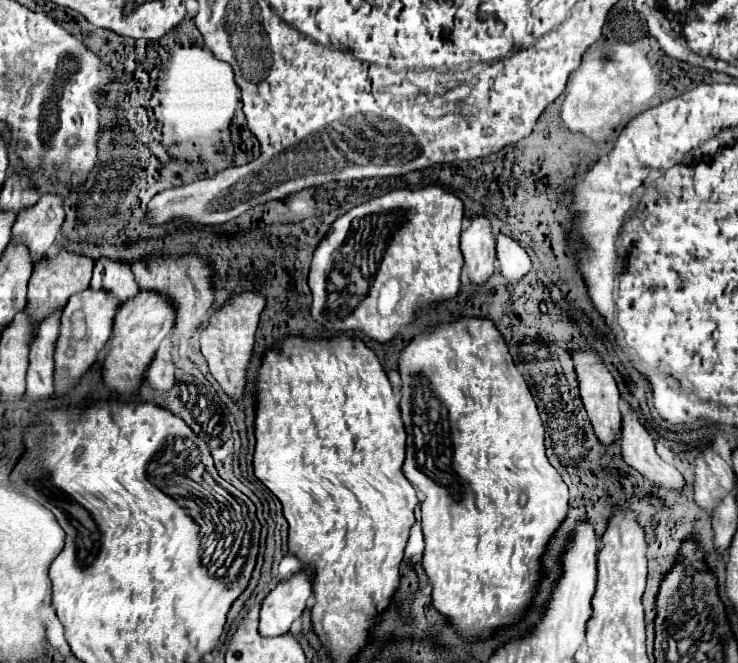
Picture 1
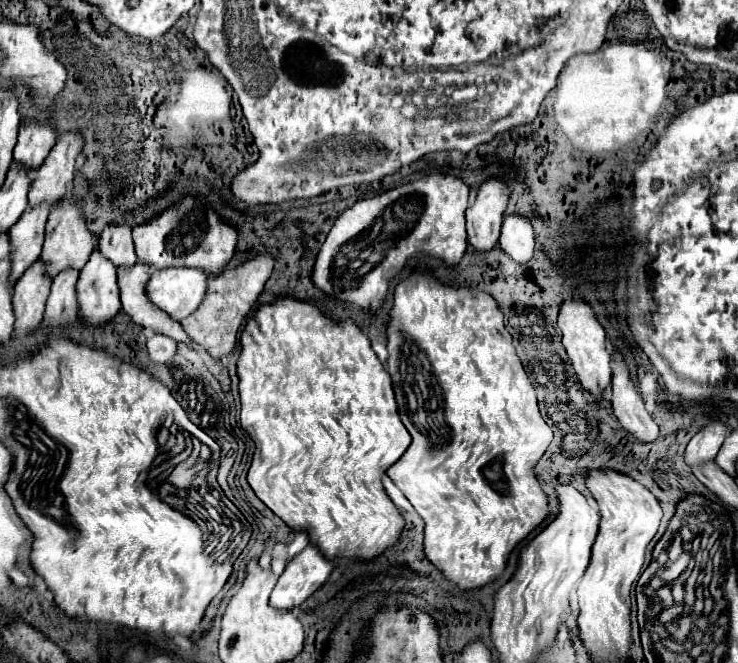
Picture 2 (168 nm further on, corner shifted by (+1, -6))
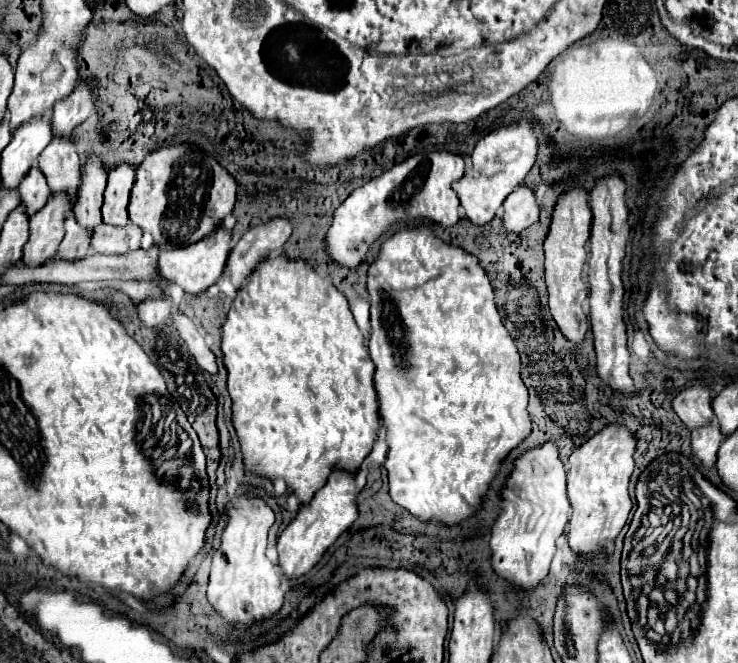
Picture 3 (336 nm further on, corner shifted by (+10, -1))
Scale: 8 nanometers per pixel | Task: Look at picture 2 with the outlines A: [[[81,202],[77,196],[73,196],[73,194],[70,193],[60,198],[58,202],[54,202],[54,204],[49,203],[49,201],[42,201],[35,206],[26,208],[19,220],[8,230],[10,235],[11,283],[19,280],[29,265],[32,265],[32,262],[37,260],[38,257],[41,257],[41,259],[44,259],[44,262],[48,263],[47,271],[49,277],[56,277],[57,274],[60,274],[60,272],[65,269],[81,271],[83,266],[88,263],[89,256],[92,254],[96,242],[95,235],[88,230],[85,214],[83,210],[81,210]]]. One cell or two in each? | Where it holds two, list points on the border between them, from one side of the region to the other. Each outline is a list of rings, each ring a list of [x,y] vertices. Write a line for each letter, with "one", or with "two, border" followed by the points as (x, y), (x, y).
A: two, border (53, 204), (47, 216), (40, 256)

